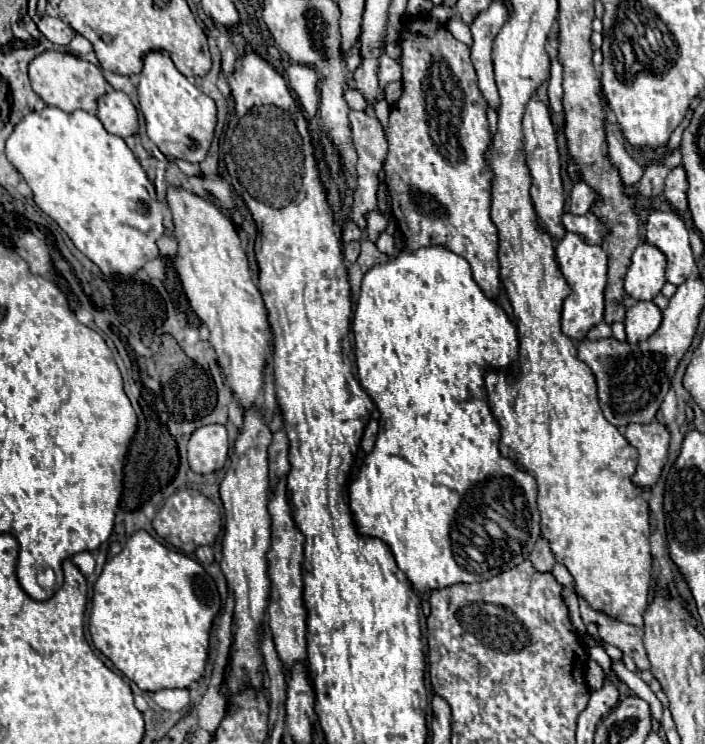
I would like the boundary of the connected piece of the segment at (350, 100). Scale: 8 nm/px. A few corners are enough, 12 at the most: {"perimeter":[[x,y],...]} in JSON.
{"perimeter":[[348,89],[344,98],[353,110],[363,111],[367,103],[355,89]]}

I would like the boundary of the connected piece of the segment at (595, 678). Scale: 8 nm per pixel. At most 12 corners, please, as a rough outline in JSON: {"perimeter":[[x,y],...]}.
{"perimeter":[[596,661],[586,663],[584,673],[590,691],[598,691],[604,683],[604,673]]}

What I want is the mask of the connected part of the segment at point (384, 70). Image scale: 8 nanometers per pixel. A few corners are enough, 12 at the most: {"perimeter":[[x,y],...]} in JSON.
{"perimeter":[[380,57],[378,85],[402,79],[402,69],[390,57]]}

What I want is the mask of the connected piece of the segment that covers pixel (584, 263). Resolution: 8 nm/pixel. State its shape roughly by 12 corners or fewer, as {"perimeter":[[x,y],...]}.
{"perimeter":[[578,233],[556,245],[570,287],[562,333],[574,341],[604,319],[606,251]]}

